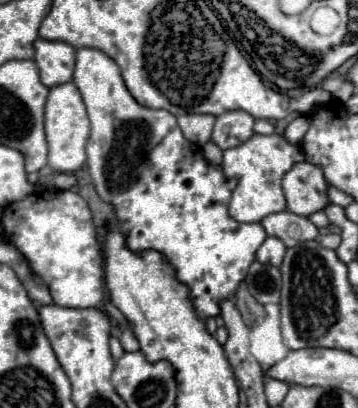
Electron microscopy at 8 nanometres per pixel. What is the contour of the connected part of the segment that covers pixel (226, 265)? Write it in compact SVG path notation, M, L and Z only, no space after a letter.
M80 48L76 52L74 84L84 98L90 118L90 138L86 146L88 172L98 196L108 198L104 202L114 206L116 220L120 222L122 232L126 232L126 246L132 252L160 252L172 264L176 280L188 286L198 316L216 318L220 314L220 304L234 296L248 274L250 264L256 260L256 250L268 236L262 224L242 224L228 214L232 182L224 176L222 168L210 164L204 158L202 148L186 140L180 128L176 138L176 116L168 110L154 110L138 104L128 92L118 64L110 56L94 48Z

